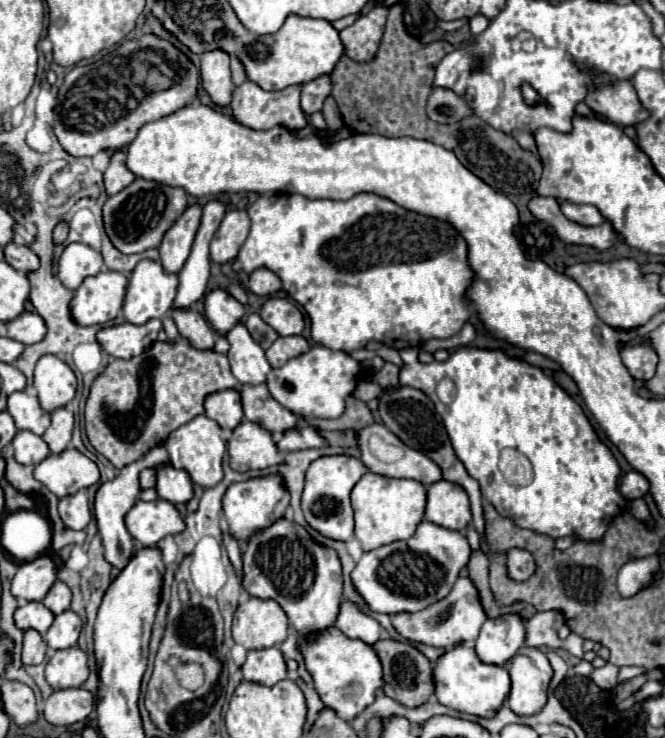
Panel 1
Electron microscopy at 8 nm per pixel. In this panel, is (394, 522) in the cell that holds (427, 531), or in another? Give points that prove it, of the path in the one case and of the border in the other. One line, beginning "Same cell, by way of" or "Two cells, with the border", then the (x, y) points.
Two cells, with the border (365, 552), (378, 550), (381, 546), (386, 546), (397, 540), (411, 538), (416, 532), (417, 526), (424, 519)

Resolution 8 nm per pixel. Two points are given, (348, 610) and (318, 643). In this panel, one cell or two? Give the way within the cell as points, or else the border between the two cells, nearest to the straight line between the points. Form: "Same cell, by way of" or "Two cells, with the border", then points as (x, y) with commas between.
Two cells, with the border (334, 625), (345, 636), (359, 639), (373, 647)

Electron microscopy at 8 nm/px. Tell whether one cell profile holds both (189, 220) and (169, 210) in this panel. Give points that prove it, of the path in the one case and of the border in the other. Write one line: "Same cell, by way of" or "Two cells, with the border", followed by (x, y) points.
Two cells, with the border (158, 248), (167, 230), (177, 221), (177, 218), (181, 216), (188, 206)

